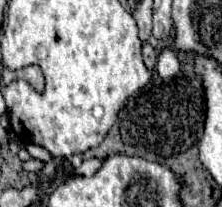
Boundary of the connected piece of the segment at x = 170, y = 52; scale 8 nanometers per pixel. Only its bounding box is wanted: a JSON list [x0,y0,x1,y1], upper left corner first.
[157,45,179,79]

